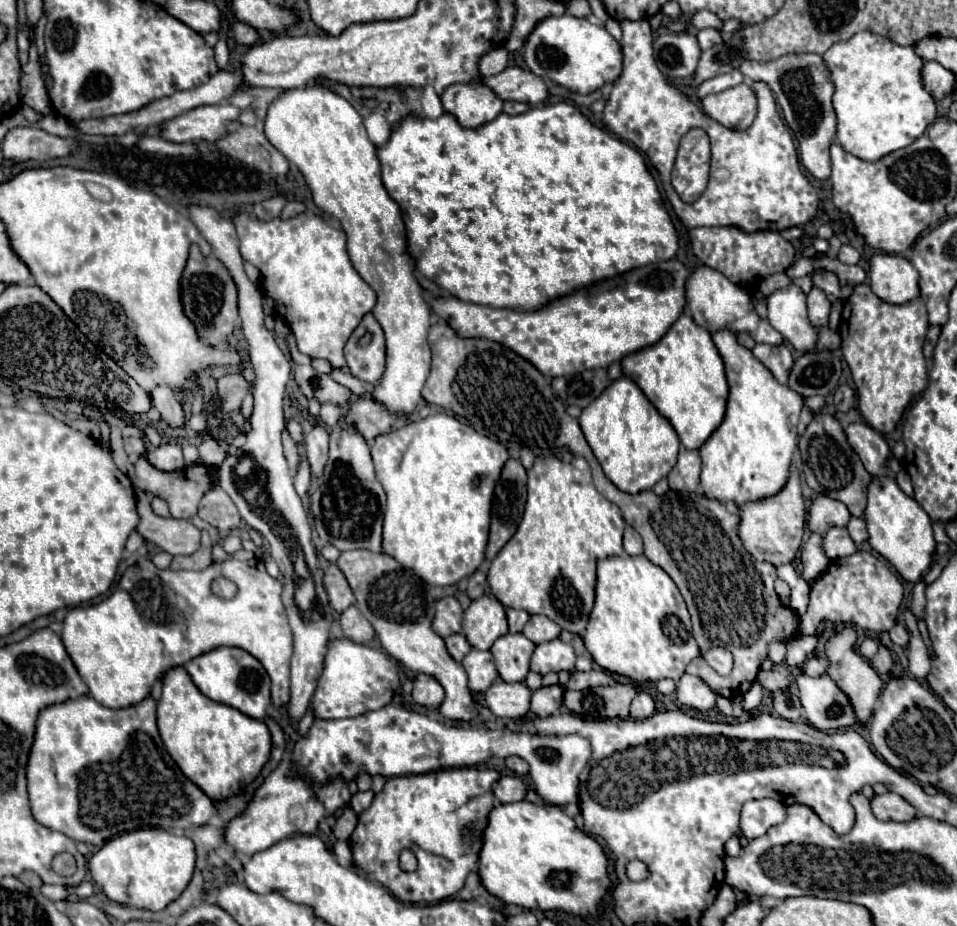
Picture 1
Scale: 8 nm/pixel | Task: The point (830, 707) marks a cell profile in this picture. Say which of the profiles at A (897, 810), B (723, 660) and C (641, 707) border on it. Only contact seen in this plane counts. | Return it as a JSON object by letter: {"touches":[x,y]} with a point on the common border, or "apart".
{"A":"apart","B":"apart","C":"apart"}

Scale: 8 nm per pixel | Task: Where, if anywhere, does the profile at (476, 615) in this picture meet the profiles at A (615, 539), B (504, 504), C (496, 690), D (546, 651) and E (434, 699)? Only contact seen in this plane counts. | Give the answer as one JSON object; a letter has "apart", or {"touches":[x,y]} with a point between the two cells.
{"A":{"touches":[497,599]},"B":"apart","C":"apart","D":"apart","E":"apart"}

